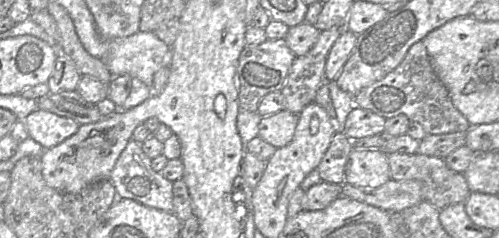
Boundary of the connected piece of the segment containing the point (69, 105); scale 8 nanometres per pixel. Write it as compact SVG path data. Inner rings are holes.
M77 90L43 96L38 99L38 109L72 118L80 125L97 122L104 118L97 105L86 101Z

